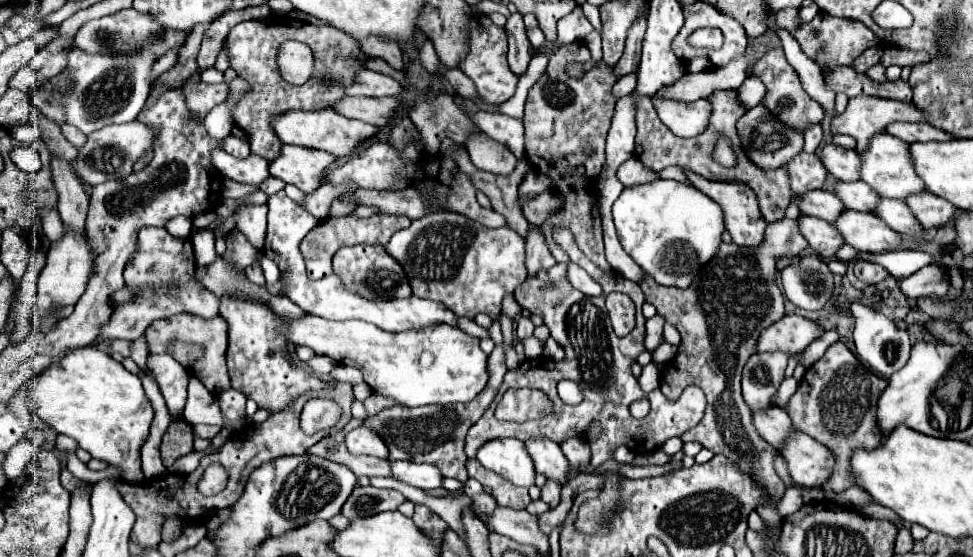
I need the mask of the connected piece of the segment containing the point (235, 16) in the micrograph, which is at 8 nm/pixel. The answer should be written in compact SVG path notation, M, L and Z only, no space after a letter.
M254 6L254 8L246 8L246 10L234 10L234 12L226 12L220 18L216 18L204 32L204 40L202 40L202 48L198 52L198 70L194 72L194 76L190 76L190 80L200 80L200 72L206 68L214 66L214 60L222 48L222 42L226 40L230 28L234 28L236 24L244 22L244 20L262 20L270 14L268 6Z

